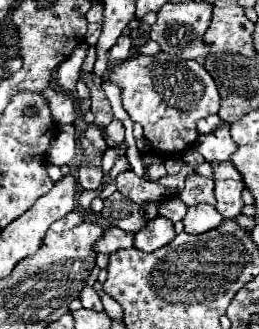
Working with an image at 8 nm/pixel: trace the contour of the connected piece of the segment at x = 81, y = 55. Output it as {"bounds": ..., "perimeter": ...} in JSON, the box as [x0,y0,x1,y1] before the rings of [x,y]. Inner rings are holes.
{"bounds":[55,42,89,92],"perimeter":[[[85,42],[78,46],[81,47],[76,47],[70,57],[59,65],[55,73],[56,84],[68,92],[70,92],[70,90],[72,91],[72,89],[76,89],[81,65],[89,48],[89,45]]]}

